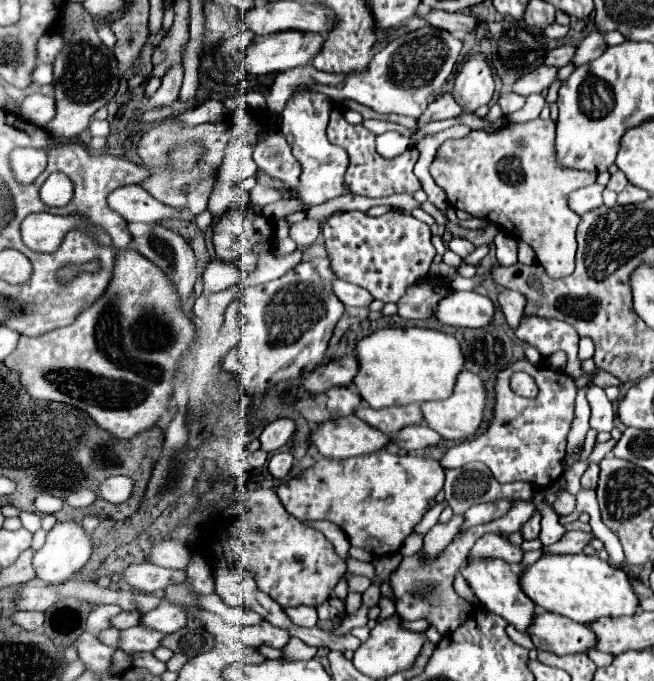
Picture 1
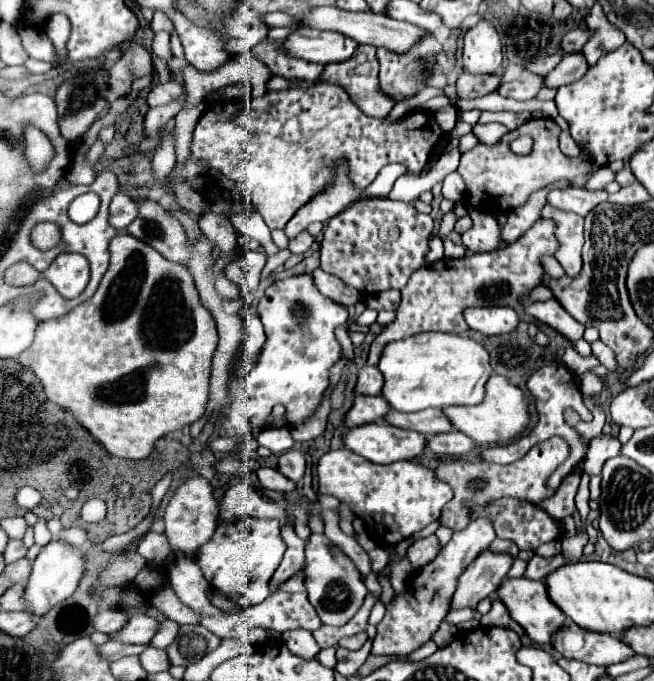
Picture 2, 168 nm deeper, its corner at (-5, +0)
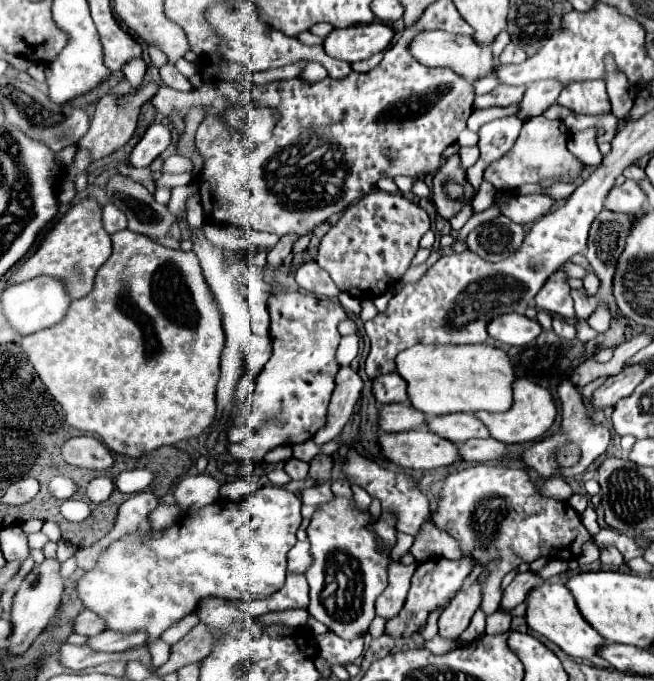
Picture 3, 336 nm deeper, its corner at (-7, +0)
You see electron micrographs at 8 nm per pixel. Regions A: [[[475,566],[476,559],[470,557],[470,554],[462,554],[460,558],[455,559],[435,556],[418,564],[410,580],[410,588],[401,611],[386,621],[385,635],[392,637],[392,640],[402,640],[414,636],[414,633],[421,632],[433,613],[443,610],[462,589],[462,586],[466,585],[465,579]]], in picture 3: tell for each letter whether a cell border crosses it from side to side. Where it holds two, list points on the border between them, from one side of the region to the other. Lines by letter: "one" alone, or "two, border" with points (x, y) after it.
A: one

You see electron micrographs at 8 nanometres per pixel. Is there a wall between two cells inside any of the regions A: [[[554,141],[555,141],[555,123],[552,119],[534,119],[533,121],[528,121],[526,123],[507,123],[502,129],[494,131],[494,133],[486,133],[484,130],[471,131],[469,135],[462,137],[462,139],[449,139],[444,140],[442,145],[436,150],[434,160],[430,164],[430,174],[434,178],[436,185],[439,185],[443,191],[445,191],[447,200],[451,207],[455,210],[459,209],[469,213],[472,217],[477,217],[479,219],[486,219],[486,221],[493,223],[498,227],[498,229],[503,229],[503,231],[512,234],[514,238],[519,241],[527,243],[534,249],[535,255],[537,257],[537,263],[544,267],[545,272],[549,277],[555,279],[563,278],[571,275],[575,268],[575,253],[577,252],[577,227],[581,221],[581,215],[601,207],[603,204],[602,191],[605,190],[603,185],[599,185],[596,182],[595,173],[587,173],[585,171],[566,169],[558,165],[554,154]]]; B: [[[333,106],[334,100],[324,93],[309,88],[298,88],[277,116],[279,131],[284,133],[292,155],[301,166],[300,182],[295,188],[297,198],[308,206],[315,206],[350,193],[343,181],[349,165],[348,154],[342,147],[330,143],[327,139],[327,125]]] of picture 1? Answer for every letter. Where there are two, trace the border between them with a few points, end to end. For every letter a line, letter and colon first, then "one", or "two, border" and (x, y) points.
A: two, border (595, 182), (581, 186), (568, 196), (568, 207), (580, 215)
B: one

